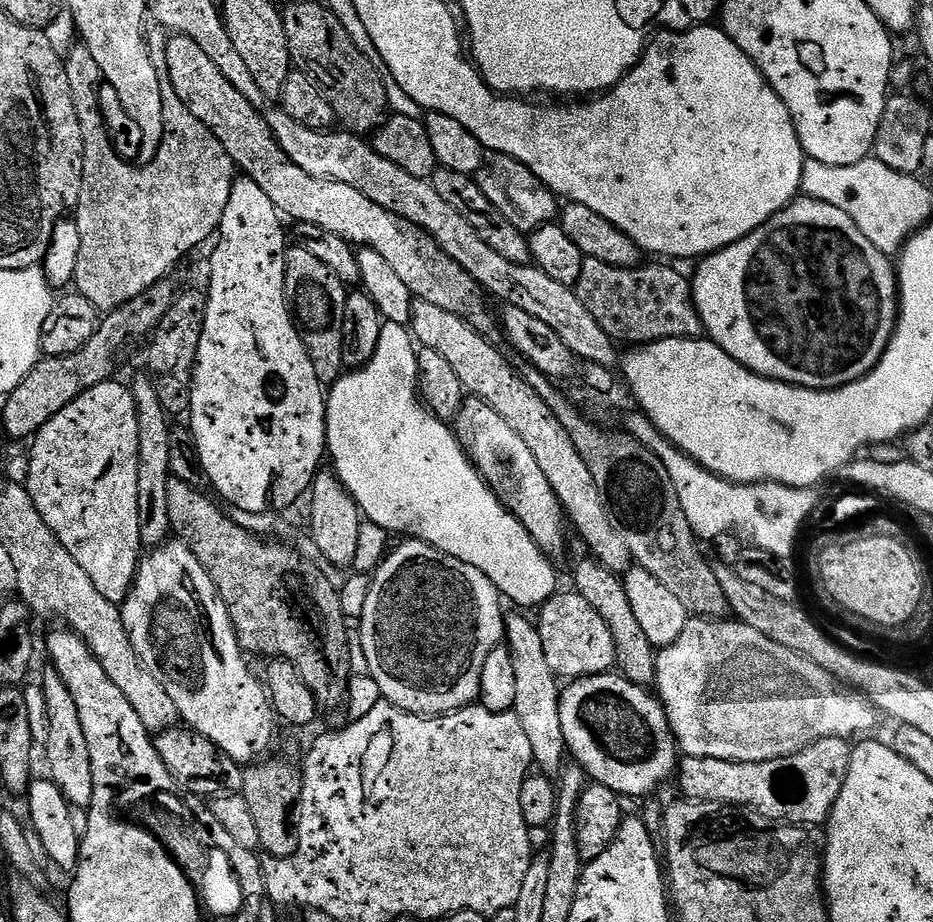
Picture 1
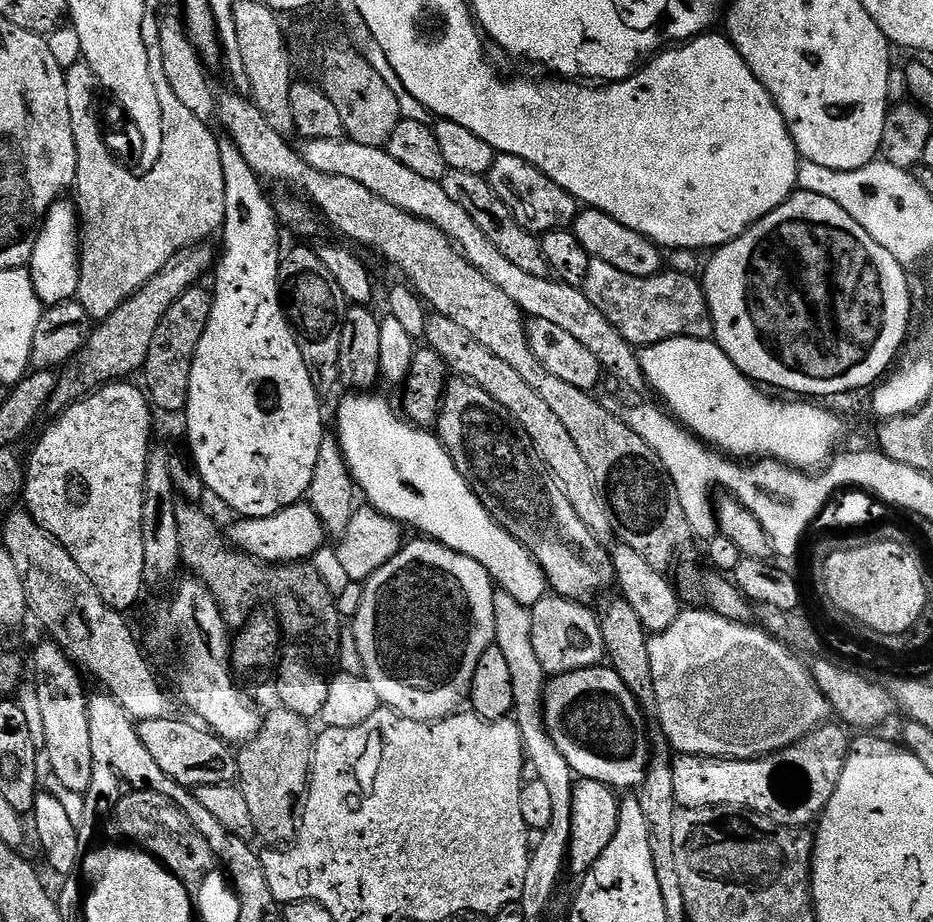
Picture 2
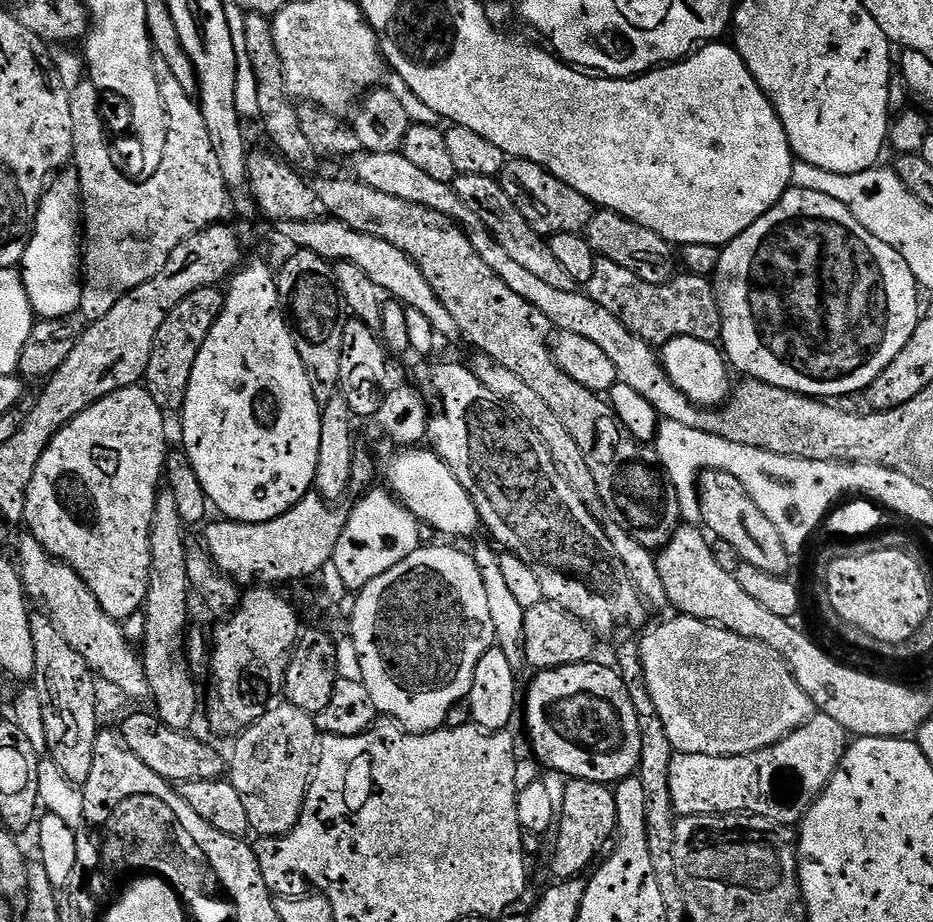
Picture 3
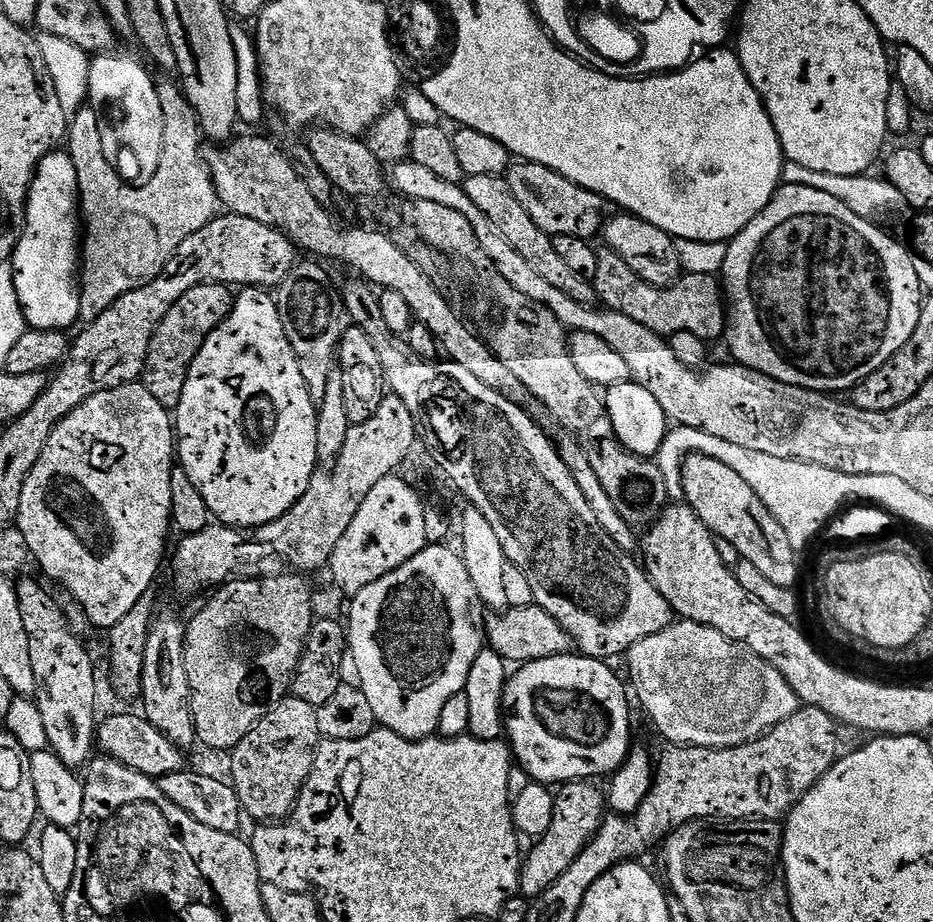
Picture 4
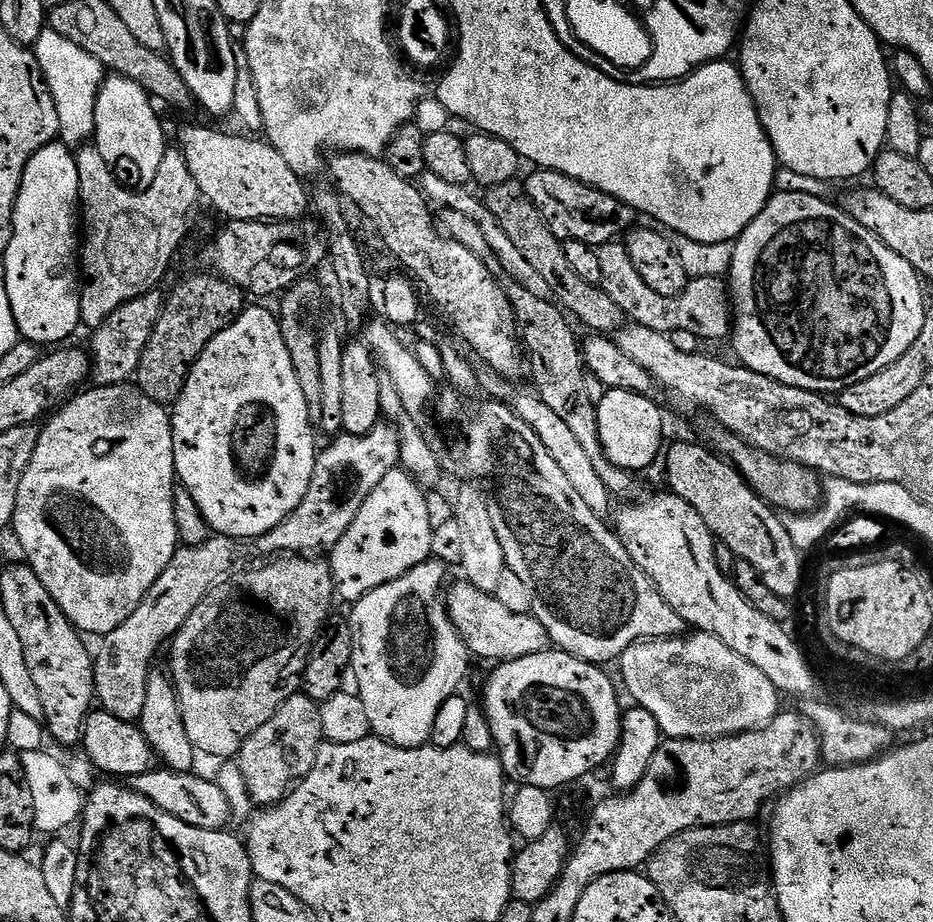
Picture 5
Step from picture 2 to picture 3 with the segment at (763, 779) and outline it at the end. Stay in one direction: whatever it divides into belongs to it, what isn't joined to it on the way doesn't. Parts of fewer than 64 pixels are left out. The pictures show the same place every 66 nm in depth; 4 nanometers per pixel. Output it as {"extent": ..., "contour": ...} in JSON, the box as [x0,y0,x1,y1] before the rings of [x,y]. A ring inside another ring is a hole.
{"extent":[670,714,850,825],"contour":[[[813,714],[804,727],[794,729],[789,736],[778,743],[751,752],[745,756],[711,756],[710,754],[686,754],[678,752],[670,762],[670,798],[677,817],[682,816],[731,816],[751,814],[765,816],[779,824],[799,825],[810,806],[824,793],[834,770],[840,765],[844,752],[850,743],[850,733],[834,718]]]}

